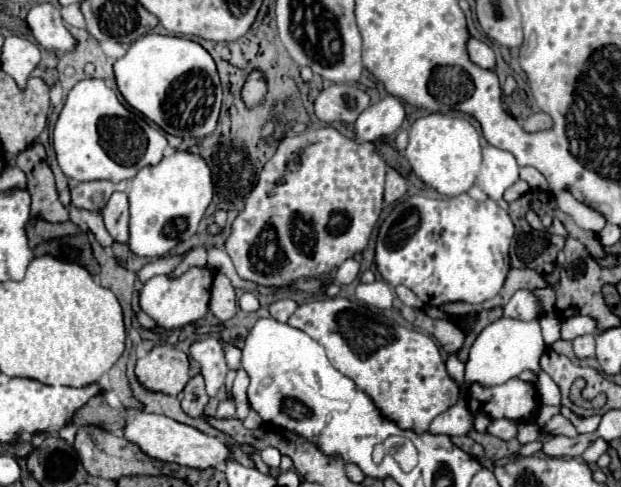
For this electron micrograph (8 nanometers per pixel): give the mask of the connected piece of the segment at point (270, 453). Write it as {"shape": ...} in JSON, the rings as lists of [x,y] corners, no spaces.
{"shape":[[[266,447],[264,451],[260,451],[260,457],[262,461],[268,465],[268,467],[280,467],[280,451],[276,447]]]}

